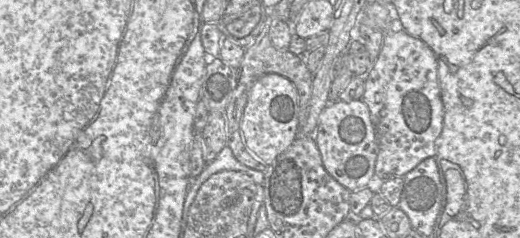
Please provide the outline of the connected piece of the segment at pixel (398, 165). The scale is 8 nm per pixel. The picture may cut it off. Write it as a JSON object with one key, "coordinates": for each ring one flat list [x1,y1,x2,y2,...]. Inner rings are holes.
{"coordinates":[[402,28,385,33,380,54,367,72,362,100,369,108,379,147,376,177,403,178,422,161,436,156,444,105,436,56,422,40]]}

